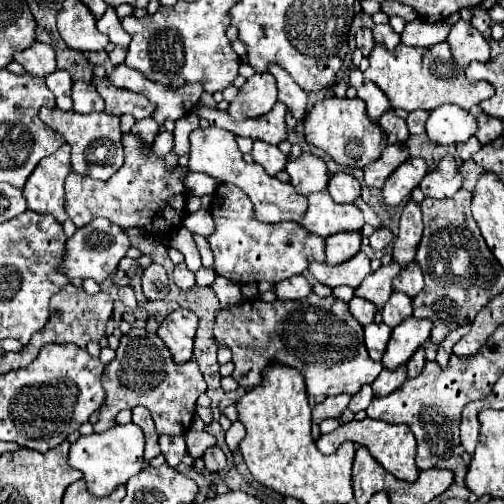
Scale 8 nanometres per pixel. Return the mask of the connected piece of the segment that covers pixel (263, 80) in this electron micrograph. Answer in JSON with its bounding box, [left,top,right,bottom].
[228,74,278,120]

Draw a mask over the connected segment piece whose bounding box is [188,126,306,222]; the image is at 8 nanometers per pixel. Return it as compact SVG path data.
M210 126L208 130L194 130L190 134L188 168L192 172L206 172L214 176L218 182L232 182L238 188L242 188L248 194L248 198L254 202L256 218L262 222L282 222L282 220L300 222L302 220L302 214L306 210L306 196L298 194L290 182L280 182L276 176L266 174L262 166L242 162L242 152L238 150L234 134L230 134L230 130L220 130L214 126Z

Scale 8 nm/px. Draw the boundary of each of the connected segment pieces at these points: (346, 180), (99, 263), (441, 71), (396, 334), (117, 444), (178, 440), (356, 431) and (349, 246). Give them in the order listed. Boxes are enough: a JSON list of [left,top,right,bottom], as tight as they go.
[[326,172,362,204],[62,218,130,284],[364,42,494,112],[382,316,432,368],[70,422,144,496],[160,434,188,468],[316,418,418,482],[326,232,362,264]]

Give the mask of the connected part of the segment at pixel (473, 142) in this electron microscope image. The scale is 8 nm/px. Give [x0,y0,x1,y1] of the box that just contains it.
[456,136,480,160]

